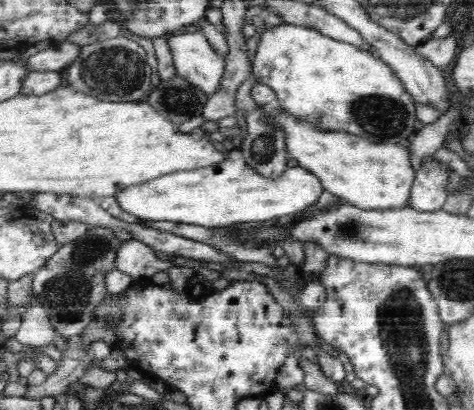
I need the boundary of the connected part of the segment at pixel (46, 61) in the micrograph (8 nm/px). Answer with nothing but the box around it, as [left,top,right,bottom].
[28,41,84,71]

